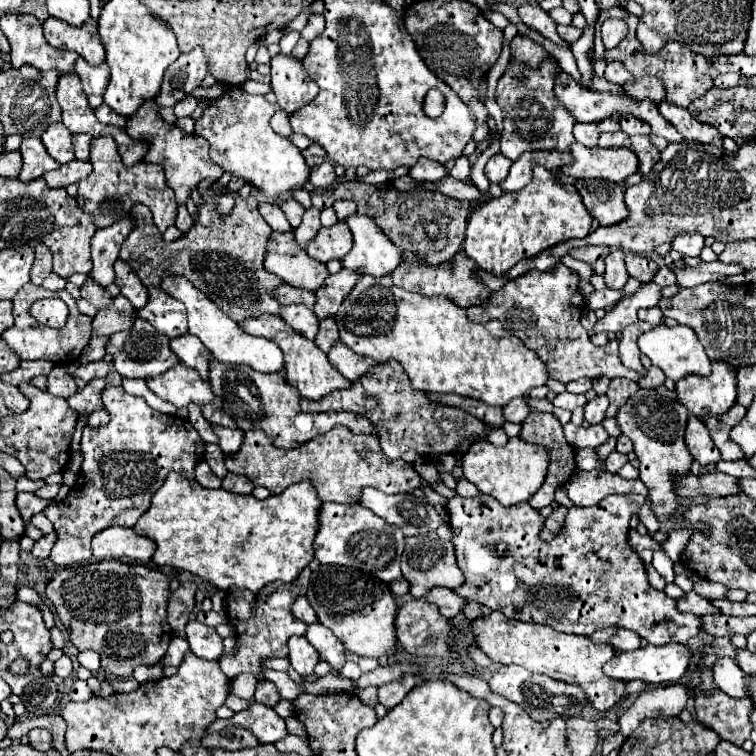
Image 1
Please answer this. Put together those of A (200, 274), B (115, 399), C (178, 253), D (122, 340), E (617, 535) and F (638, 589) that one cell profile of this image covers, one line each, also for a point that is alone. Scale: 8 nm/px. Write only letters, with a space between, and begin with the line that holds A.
A C
B
D
E F

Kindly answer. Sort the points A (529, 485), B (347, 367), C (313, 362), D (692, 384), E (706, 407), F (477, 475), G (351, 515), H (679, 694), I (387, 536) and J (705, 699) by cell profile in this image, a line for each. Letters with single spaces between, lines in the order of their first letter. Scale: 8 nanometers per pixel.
A F
B
C
D E
G I
H
J

